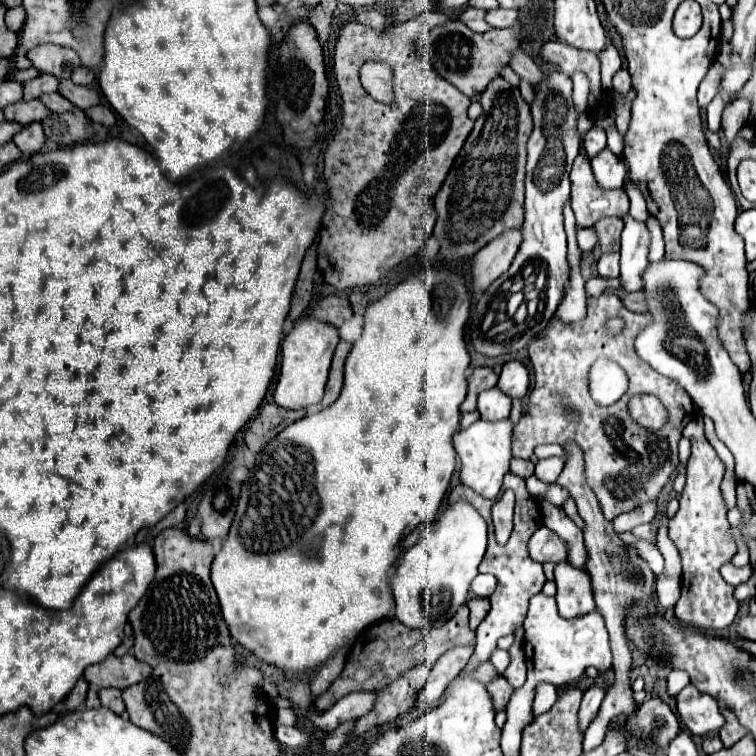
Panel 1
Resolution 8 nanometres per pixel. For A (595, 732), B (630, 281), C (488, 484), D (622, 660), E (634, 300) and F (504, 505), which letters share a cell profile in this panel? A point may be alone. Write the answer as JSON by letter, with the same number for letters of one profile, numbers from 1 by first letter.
{"A":1,"B":2,"C":3,"D":1,"E":4,"F":5}

